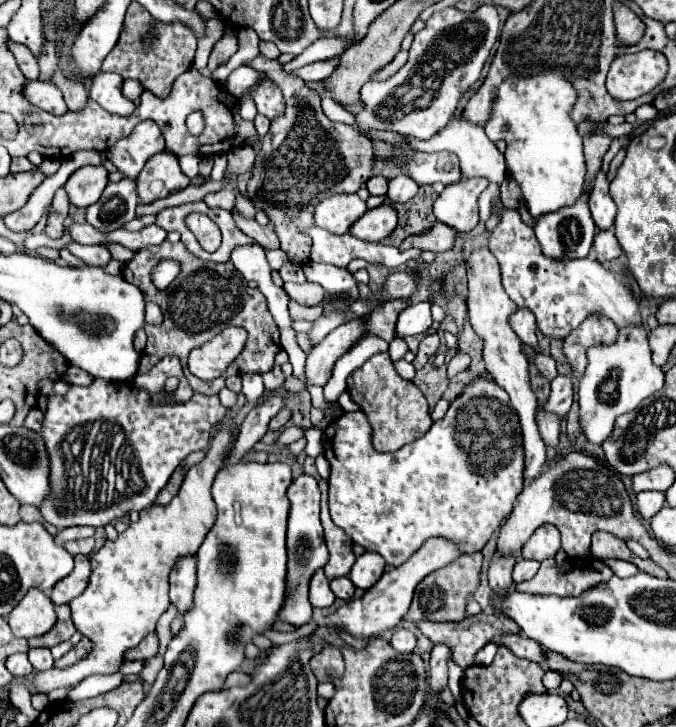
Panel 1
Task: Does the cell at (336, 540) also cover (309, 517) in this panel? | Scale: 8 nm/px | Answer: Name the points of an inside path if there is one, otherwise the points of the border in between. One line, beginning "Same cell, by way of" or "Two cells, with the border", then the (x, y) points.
Two cells, with the border (318, 482), (318, 486), (320, 489), (320, 520), (324, 529), (324, 538), (329, 552), (329, 558), (324, 568)

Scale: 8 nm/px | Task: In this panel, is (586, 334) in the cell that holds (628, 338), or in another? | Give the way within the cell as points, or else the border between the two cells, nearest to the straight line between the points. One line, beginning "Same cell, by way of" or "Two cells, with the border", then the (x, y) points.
Two cells, with the border (578, 383), (581, 382), (588, 365), (588, 350), (592, 346), (612, 345), (612, 342), (615, 342), (618, 337), (618, 330)

